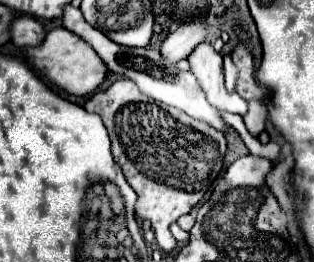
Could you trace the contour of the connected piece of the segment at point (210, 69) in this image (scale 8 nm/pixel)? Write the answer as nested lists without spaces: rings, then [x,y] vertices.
[[[200,43],[190,53],[188,61],[200,89],[206,93],[206,99],[212,107],[216,107],[218,111],[228,111],[238,115],[244,115],[248,111],[248,105],[240,95],[226,91],[222,55],[216,53],[210,43]]]

